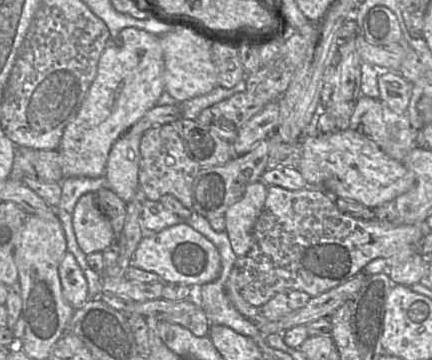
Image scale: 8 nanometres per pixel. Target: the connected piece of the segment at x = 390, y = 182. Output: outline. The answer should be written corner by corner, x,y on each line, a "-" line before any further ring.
352,129
319,136
305,136
299,171
307,186
322,189
333,197
357,201
374,209
408,192
416,183
414,173
403,162
386,153
368,136

